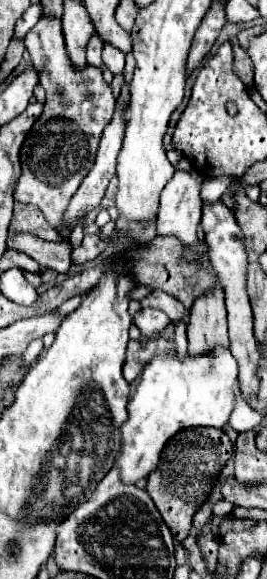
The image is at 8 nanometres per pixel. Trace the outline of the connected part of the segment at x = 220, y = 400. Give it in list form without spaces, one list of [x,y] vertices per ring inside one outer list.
[[[217,347],[213,353],[205,355],[205,357],[195,357],[191,359],[189,355],[185,355],[183,359],[179,359],[179,355],[175,353],[163,353],[157,355],[143,371],[141,381],[137,385],[135,395],[131,397],[131,401],[127,403],[127,421],[121,425],[121,453],[115,459],[115,465],[119,469],[119,477],[121,481],[125,481],[125,485],[133,485],[139,479],[147,477],[149,473],[153,473],[157,469],[159,463],[159,455],[165,447],[165,443],[181,429],[193,427],[193,425],[205,425],[205,427],[223,427],[233,411],[233,403],[235,403],[235,385],[237,385],[237,361],[233,359],[229,349]]]

